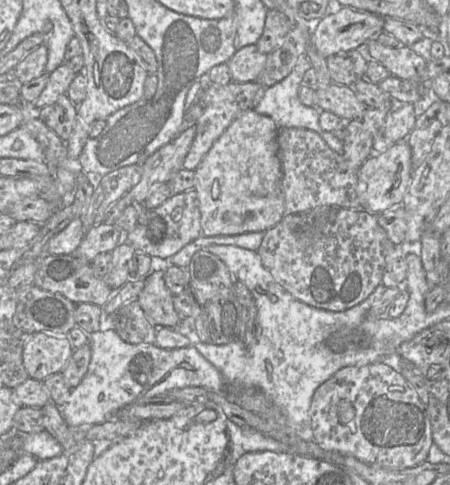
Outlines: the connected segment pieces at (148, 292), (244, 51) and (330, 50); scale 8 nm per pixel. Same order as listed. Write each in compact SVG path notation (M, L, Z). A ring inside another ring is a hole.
M164 271L150 272L137 301L149 321L158 327L176 328L182 321L174 308L174 295L164 282Z
M256 45L239 49L226 62L232 82L245 83L255 81L263 70L267 55L258 51Z
M340 6L312 24L311 43L321 56L354 50L383 30L384 17L365 10Z

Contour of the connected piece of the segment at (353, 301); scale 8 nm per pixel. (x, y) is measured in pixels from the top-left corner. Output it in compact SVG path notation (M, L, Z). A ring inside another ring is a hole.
M315 208L306 213L285 214L279 223L264 232L264 237L256 252L264 267L272 274L274 279L296 299L316 308L333 312L344 311L363 302L381 284L385 268L389 261L393 259L395 245L378 224L377 217L378 215L361 208Z

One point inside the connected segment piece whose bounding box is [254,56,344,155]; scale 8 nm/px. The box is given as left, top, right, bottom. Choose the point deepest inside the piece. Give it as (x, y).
(280, 102)

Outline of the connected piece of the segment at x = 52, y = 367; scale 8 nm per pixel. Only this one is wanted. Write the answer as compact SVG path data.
M33 333L26 337L23 344L23 366L29 378L43 380L60 373L73 351L74 348L64 335Z

